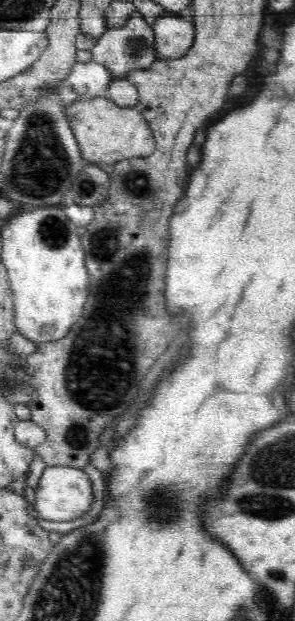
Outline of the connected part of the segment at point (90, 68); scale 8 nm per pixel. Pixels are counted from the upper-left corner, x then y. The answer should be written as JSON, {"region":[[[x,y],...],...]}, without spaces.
{"region":[[[91,60],[84,64],[76,62],[67,80],[69,87],[83,100],[106,96],[113,77],[105,66]]]}

